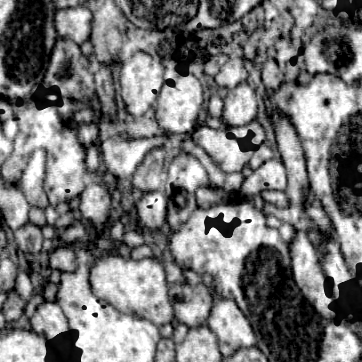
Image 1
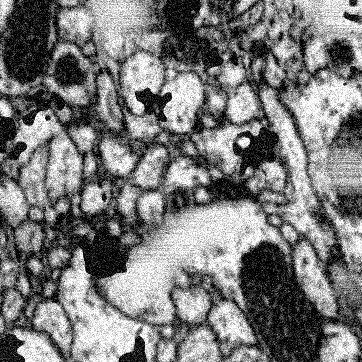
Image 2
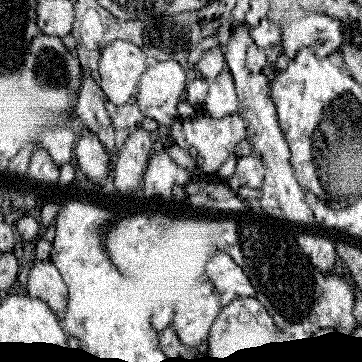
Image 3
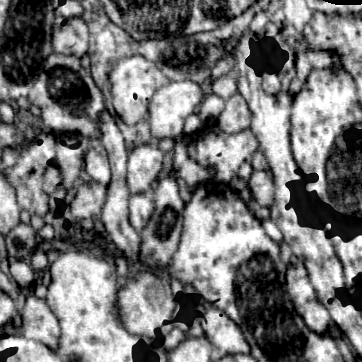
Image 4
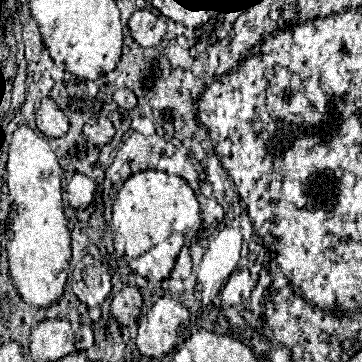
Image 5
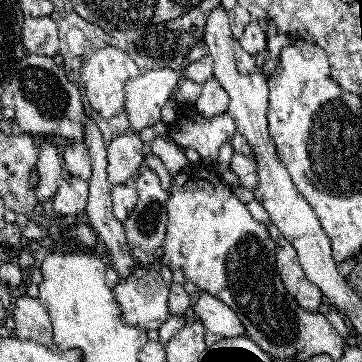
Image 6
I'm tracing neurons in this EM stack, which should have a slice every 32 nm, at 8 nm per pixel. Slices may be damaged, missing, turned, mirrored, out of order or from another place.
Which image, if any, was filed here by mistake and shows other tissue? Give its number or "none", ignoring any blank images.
5

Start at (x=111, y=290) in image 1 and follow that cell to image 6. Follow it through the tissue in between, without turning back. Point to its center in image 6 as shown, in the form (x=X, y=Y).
(x=144, y=299)

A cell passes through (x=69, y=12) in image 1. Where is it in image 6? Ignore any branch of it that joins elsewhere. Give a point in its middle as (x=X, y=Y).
(x=40, y=38)

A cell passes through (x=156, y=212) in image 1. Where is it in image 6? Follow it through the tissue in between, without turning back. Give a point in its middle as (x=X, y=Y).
(x=125, y=197)

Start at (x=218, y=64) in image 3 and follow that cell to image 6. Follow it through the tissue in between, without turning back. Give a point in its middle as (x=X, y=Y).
(x=201, y=70)

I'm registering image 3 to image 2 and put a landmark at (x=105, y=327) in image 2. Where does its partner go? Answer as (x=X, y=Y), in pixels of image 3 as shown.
(x=100, y=291)

